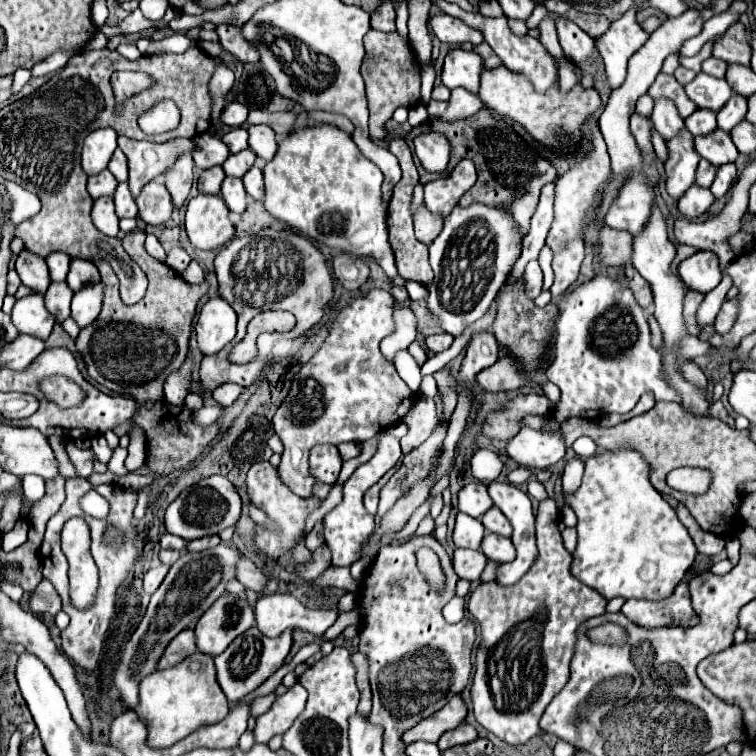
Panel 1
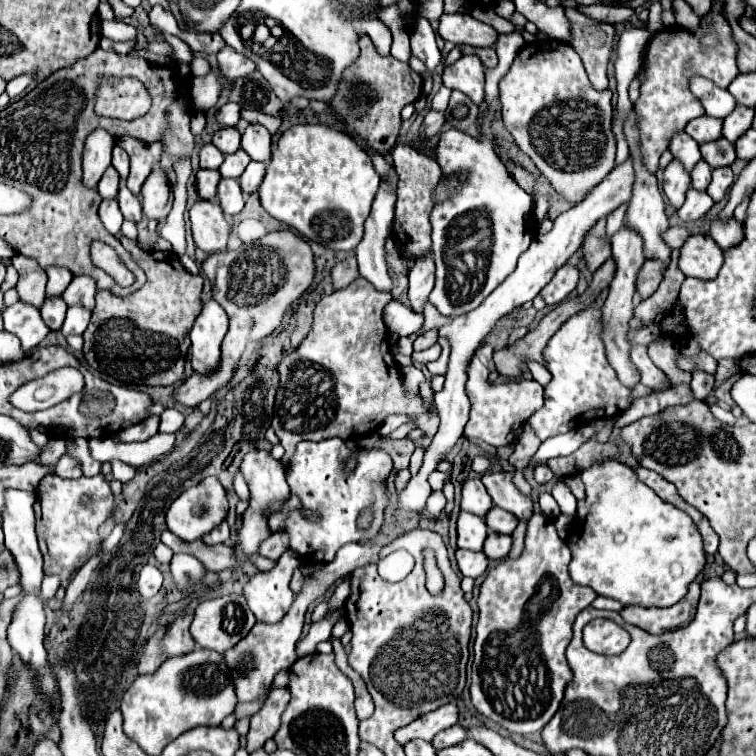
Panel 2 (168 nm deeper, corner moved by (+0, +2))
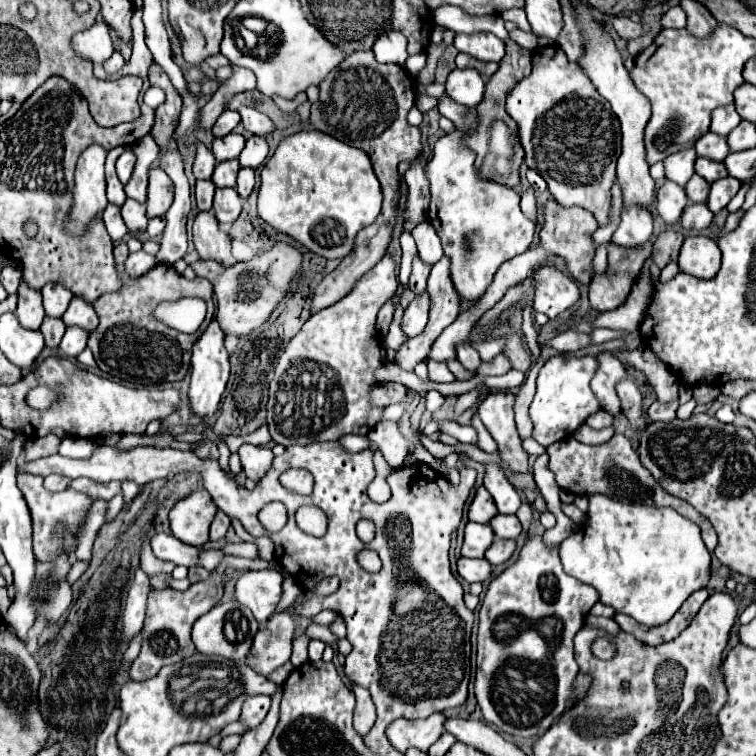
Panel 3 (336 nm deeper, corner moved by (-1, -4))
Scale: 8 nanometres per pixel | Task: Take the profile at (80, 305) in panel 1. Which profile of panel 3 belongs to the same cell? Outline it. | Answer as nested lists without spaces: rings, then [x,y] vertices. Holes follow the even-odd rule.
[[[67,328],[67,332],[65,332],[65,336],[63,336],[59,348],[61,348],[67,356],[77,358],[79,352],[85,350],[87,336],[89,336],[89,334],[87,334],[85,330],[81,330],[81,328]]]

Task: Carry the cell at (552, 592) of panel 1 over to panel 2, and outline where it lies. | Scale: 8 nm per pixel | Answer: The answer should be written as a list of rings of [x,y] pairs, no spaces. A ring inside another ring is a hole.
[[[534,514],[526,530],[526,546],[520,558],[502,560],[488,572],[480,586],[478,610],[480,620],[476,626],[474,640],[474,662],[472,662],[472,684],[470,696],[474,708],[490,718],[492,722],[506,728],[510,734],[534,734],[540,732],[550,718],[556,714],[564,696],[564,686],[572,678],[572,670],[566,662],[566,646],[572,640],[574,618],[594,602],[596,592],[588,586],[578,586],[568,574],[570,548],[558,536],[554,522],[546,514]]]

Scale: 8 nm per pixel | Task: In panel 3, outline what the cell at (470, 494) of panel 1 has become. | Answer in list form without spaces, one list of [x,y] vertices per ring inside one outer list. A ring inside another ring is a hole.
[[[483,486],[477,488],[475,498],[469,506],[469,520],[479,522],[479,524],[489,524],[489,520],[495,516],[497,516],[497,508],[495,508],[491,494]]]

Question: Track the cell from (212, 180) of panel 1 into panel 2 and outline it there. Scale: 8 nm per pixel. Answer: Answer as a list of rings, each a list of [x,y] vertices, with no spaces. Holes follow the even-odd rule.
[[[198,170],[196,172],[196,190],[198,190],[198,196],[204,198],[204,200],[214,200],[220,178],[222,176],[220,176],[218,170]]]

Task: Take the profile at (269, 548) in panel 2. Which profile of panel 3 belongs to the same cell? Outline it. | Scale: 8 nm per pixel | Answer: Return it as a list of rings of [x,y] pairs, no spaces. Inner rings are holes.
[[[241,542],[241,544],[225,544],[221,548],[225,554],[235,554],[241,558],[255,558],[257,556],[257,546],[253,542]]]

